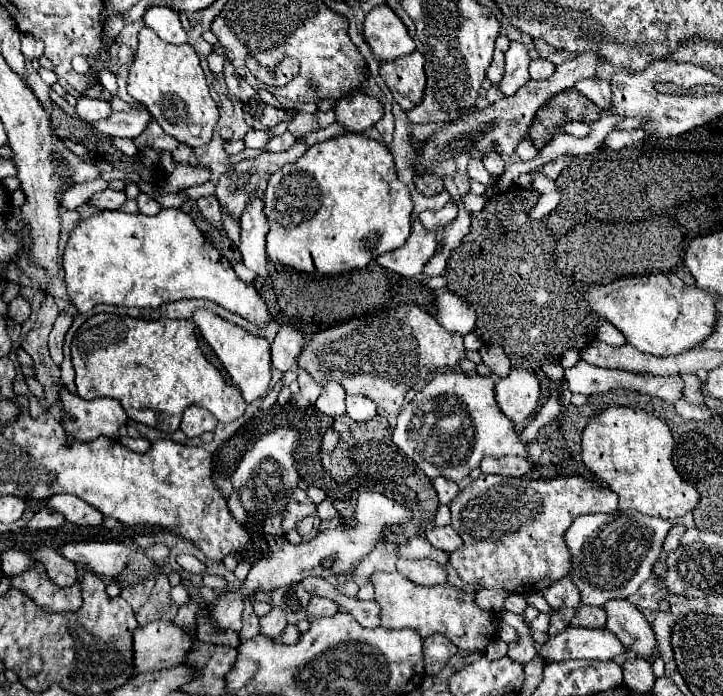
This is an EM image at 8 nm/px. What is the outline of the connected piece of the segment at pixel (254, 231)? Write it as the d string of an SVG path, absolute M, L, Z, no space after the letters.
M251 198L247 210L243 210L241 214L239 250L243 254L243 264L259 276L267 276L267 254L265 254L267 230L269 222L263 212L263 200Z

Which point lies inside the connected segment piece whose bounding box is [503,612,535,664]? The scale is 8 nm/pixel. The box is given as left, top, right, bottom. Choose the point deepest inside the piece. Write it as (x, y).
(522, 651)

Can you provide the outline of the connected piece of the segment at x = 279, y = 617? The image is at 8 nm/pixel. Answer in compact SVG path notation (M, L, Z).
M273 608L267 616L261 618L261 634L269 636L269 638L279 636L285 626L287 626L285 610L281 610L281 608Z

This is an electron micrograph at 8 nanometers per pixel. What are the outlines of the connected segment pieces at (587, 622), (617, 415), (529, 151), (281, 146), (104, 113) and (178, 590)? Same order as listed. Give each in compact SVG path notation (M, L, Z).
M581 604L569 624L583 628L605 628L605 622L607 622L607 614L603 608Z
M607 408L583 430L583 462L619 496L619 510L635 510L675 522L699 504L695 486L681 480L673 462L673 436L663 420L639 408Z
M523 138L523 142L519 142L519 146L515 148L515 152L519 154L521 160L533 160L539 150L535 148L535 144L529 138Z
M287 130L285 134L271 138L271 140L269 140L269 144L265 146L265 150L269 150L269 152L283 152L283 150L291 148L291 144L293 144L295 140L297 140L297 138Z
M79 96L77 98L77 106L75 106L75 114L79 120L85 122L97 122L103 120L111 114L111 106L105 100L95 100L95 98L87 98L87 96Z
M179 584L179 586L171 588L169 596L171 596L171 600L173 600L177 606L185 606L185 604L189 602L189 594L187 594L187 590L185 590L185 586L183 586L183 584Z

